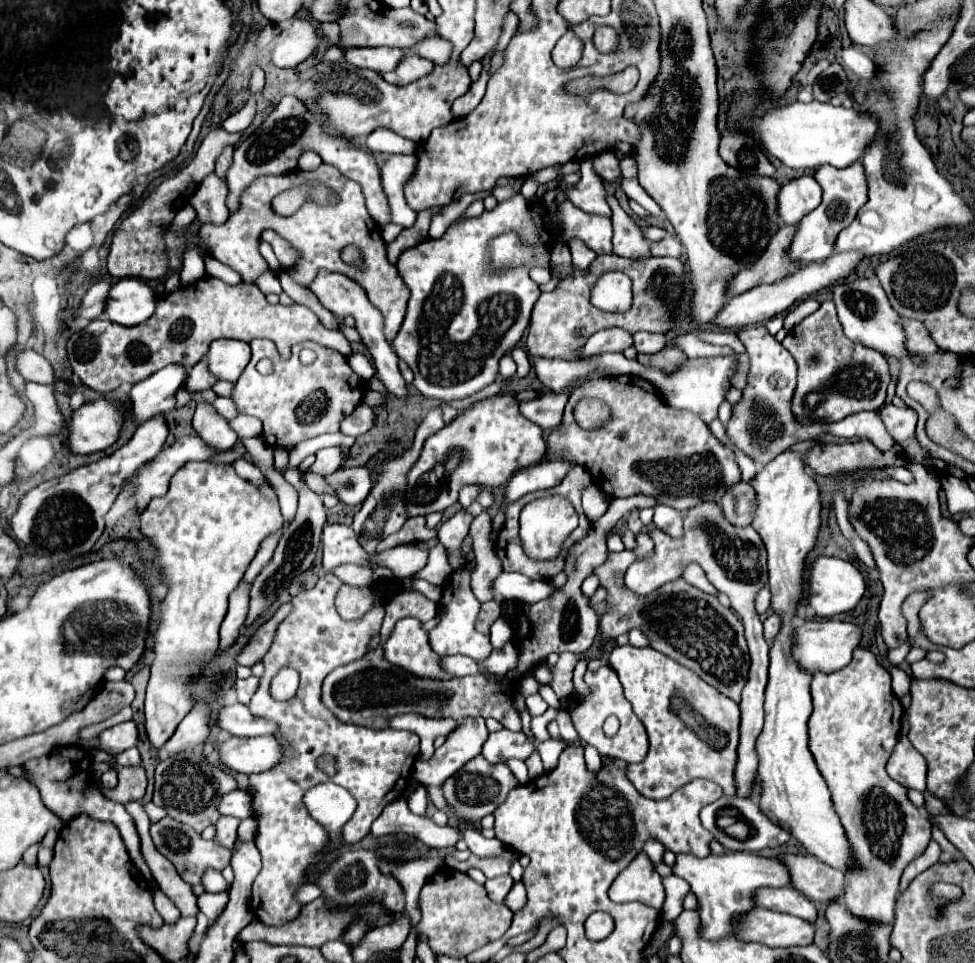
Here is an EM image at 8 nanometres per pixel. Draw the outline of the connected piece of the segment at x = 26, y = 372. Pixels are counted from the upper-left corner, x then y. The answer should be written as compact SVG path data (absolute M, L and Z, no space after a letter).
M24 348L22 352L16 354L16 370L30 382L46 386L52 386L54 382L54 372L48 360L30 348Z

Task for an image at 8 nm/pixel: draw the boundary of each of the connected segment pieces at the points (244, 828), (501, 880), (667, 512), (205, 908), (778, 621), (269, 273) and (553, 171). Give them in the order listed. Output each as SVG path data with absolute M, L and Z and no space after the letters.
M246 818L246 820L240 822L238 836L242 836L242 840L252 840L254 832L256 832L256 826L254 826L254 820L252 818Z
M498 876L498 878L492 878L492 880L486 880L486 892L490 896L490 900L494 902L504 902L506 894L510 892L514 880L510 876Z
M658 504L654 508L654 526L664 528L670 536L682 536L682 514L670 506Z
M218 892L218 894L200 894L198 896L198 908L202 914L206 914L210 920L222 910L222 904L226 904L226 892Z
M772 614L764 620L764 638L766 640L774 640L774 636L778 636L782 630L782 618L778 614Z
M268 268L268 270L264 270L260 276L256 276L254 284L256 284L264 294L270 294L270 292L280 294L280 292L282 292L280 282L278 282L278 274L276 274L274 270L270 270L270 268Z
M553 165L538 172L534 173L531 178L537 183L537 185L548 183L550 181L558 180L560 165Z

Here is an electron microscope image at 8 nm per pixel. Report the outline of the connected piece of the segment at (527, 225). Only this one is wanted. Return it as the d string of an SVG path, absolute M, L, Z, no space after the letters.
M520 194L480 218L452 224L438 240L426 240L402 252L396 266L412 296L392 348L414 372L414 386L422 396L450 402L492 384L498 376L500 356L518 344L530 324L530 312L542 294L528 276L530 268L502 272L488 268L488 242L508 230L520 232L526 240L536 236L528 202Z

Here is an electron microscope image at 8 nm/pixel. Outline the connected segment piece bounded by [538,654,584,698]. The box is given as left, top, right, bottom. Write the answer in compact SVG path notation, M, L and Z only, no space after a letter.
M560 654L556 666L550 666L546 660L542 660L538 666L548 666L552 672L550 688L556 692L558 698L566 698L572 694L572 670L574 664L584 658L582 654Z

